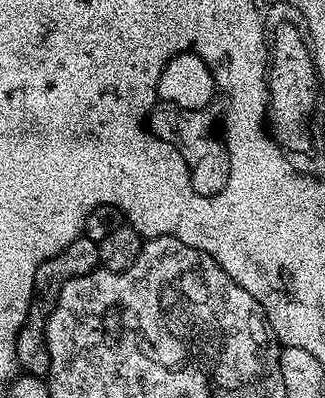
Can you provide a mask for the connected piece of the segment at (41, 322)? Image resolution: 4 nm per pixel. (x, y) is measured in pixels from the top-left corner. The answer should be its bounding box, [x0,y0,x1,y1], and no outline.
[16,234,98,377]

